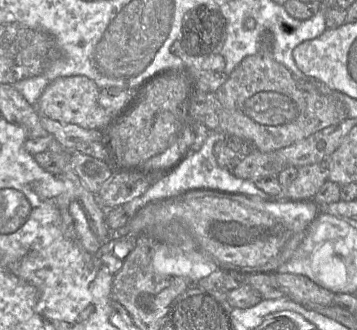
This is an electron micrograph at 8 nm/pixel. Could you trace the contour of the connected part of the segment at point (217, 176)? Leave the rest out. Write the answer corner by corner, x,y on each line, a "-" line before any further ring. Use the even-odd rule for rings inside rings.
210,130
200,150
196,151
191,155
188,155
187,159
179,166
178,169
176,169
170,175
161,178
159,180
156,180
156,182
152,183
143,195
136,197
133,200
122,205
128,217
129,218
134,217
134,212
140,206
144,205
150,200
170,197
178,194
184,189
196,186
216,187
225,191
229,189
234,192
239,192
242,194
260,196
265,200
272,199
272,197
274,196
265,193
261,189
258,189
252,180
237,178
236,176
234,176
232,171
229,171
218,165
215,156
213,154
213,147
219,139
221,139
221,132
216,130

